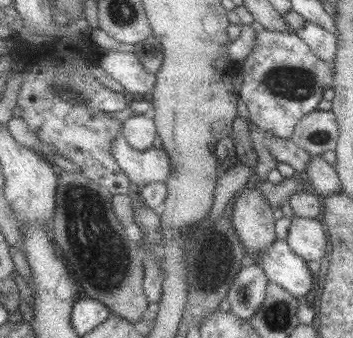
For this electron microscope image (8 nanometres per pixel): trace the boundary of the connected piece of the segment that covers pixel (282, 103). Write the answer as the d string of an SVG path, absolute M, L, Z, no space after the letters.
M261 31L256 35L256 46L238 68L244 80L237 96L247 104L252 123L261 132L268 131L283 139L290 139L297 122L317 110L323 92L334 86L333 71L295 31Z

